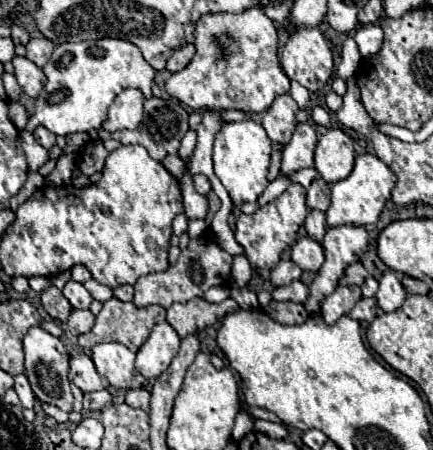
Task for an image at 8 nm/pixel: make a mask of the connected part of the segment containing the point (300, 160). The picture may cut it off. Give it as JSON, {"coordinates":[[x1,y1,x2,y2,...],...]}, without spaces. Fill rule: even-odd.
{"coordinates":[[313,120,301,122,291,142,283,148,281,158,281,176,289,176,301,168,313,166,313,152,317,146,317,124]]}

